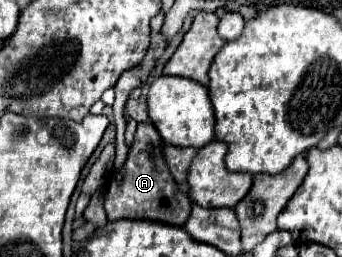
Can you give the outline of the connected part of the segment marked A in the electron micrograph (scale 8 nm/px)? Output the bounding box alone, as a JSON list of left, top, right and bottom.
[104,121,192,227]

